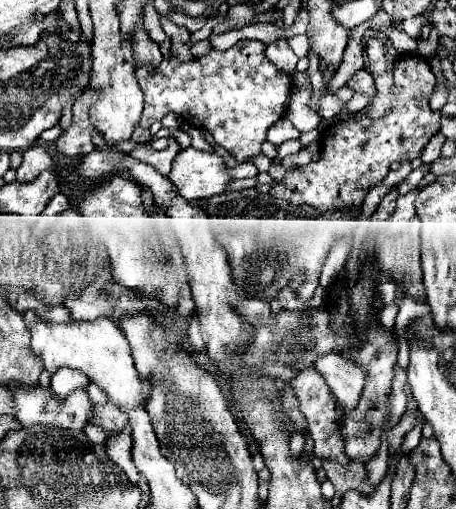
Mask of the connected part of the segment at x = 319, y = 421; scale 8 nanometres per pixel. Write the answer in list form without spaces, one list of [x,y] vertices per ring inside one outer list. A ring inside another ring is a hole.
[[[312,367],[304,369],[290,381],[294,395],[300,401],[300,411],[306,417],[308,423],[308,433],[314,439],[314,455],[318,459],[334,459],[340,463],[350,463],[350,459],[344,453],[344,443],[340,439],[338,433],[338,419],[342,417],[342,409],[336,403],[336,399],[332,399],[332,391],[328,391],[328,385],[324,379],[320,379],[320,375],[316,375],[316,371],[312,371]]]

